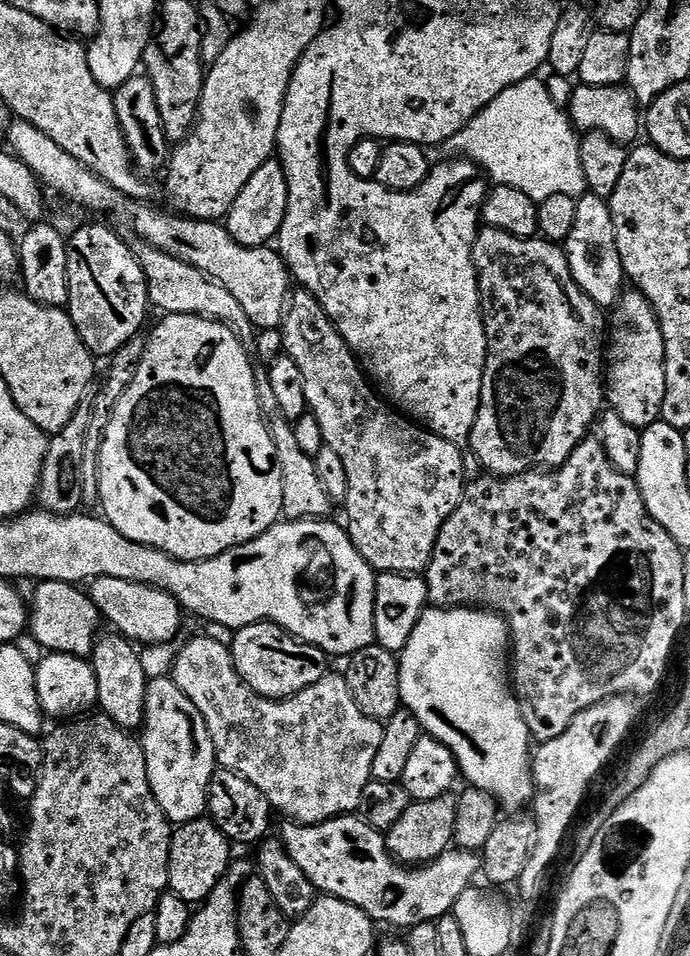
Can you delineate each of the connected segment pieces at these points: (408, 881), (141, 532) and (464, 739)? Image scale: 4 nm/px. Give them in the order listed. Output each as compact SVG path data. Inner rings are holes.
M356 814L335 816L321 824L281 825L278 838L317 893L358 906L380 926L393 924L407 930L419 924L435 924L455 909L458 898L473 887L472 879L482 872L477 853L455 846L429 864L405 866L388 851L385 833L370 827L367 820Z
M178 314L177 316L165 315L163 319L164 321L153 330L152 337L150 335L147 337L144 346L144 357L134 374L134 382L130 382L126 394L122 394L118 406L114 406L112 417L104 431L104 441L102 442L102 450L100 451L100 469L98 470L98 478L100 479L100 498L98 504L99 507L104 507L104 512L102 511L103 519L107 520L109 524L114 525L126 538L130 538L139 544L145 544L151 548L162 550L166 554L176 557L177 560L209 560L226 550L237 548L240 544L245 544L254 538L258 538L263 532L270 530L278 523L284 510L282 506L282 466L278 466L278 454L276 453L276 447L268 429L268 421L265 420L264 414L260 410L260 399L258 398L258 390L256 389L258 373L252 369L252 362L254 363L254 360L250 355L249 349L228 327L220 324L216 320L207 320L201 316L187 316L186 314Z
M429 606L418 618L418 626L414 626L414 634L410 634L410 642L406 642L398 659L401 705L418 718L427 735L442 742L454 754L459 775L463 779L465 776L471 787L490 794L505 813L516 814L527 809L524 807L527 804L529 807L536 795L536 782L532 778L534 741L528 734L510 679L510 637L504 617L476 606Z

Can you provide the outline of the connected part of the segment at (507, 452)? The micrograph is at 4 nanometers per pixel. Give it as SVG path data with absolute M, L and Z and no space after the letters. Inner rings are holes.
M484 226L476 233L472 257L474 258L474 270L476 271L478 286L480 287L480 312L484 315L488 353L484 363L478 418L474 418L474 430L467 438L467 447L472 447L473 454L480 459L480 464L484 467L481 469L494 476L517 476L523 472L533 470L559 468L561 464L566 462L566 458L570 458L570 454L574 454L574 450L583 440L589 439L588 427L591 424L593 427L597 423L598 417L606 404L605 313L580 289L578 282L574 282L574 278L570 274L568 259L563 247L559 244L552 244L549 240L543 238L506 234L497 228Z

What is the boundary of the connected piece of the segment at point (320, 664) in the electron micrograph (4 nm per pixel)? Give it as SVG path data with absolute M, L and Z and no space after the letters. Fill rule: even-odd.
M251 624L245 628L235 629L233 640L230 640L234 666L250 686L262 698L285 700L318 682L329 675L330 657L318 646L307 644L305 640L297 640L286 629L277 624Z

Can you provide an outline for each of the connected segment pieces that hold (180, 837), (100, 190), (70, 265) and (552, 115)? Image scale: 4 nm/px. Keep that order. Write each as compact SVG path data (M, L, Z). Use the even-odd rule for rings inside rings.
M210 818L192 820L189 824L179 825L172 833L170 842L170 866L168 867L168 887L178 898L182 898L189 906L199 906L207 900L208 896L218 886L218 882L228 875L230 865L233 863L233 845L218 830L218 826Z
M13 119L8 126L7 147L13 156L17 156L45 189L53 188L62 196L78 204L82 208L90 208L96 212L105 212L108 216L117 216L124 224L129 224L141 237L143 243L152 248L170 254L170 258L185 260L190 266L202 270L210 278L214 278L240 303L246 310L246 318L258 330L279 328L284 321L284 310L288 306L290 295L290 273L286 262L275 247L247 248L229 234L223 223L214 220L193 220L175 211L159 212L151 208L151 203L132 200L126 194L114 190L110 182L98 178L78 158L70 158L58 142L46 138L42 130L30 126L30 122Z
M88 224L67 237L68 302L66 311L82 342L93 357L110 358L130 338L141 335L140 327L150 313L146 274L135 251L102 224Z
M529 78L502 90L494 102L490 102L466 127L447 141L446 148L452 151L449 153L453 157L477 164L493 185L514 186L514 190L522 190L526 198L537 202L554 198L554 194L579 198L588 192L586 176L582 174L580 136L567 111L554 106L550 90L546 90L544 80L540 78Z

